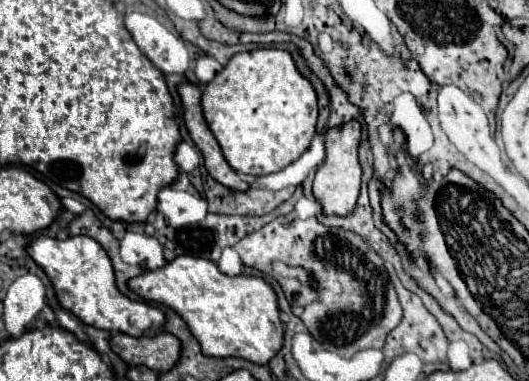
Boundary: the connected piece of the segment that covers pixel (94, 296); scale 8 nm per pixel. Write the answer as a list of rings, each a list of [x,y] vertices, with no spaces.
[[[41,235],[27,247],[27,251],[51,279],[55,295],[63,309],[77,315],[83,323],[111,333],[125,333],[131,337],[157,335],[161,331],[161,323],[165,323],[165,313],[157,307],[151,307],[149,303],[133,301],[117,291],[111,259],[95,239],[77,235],[59,241]]]

